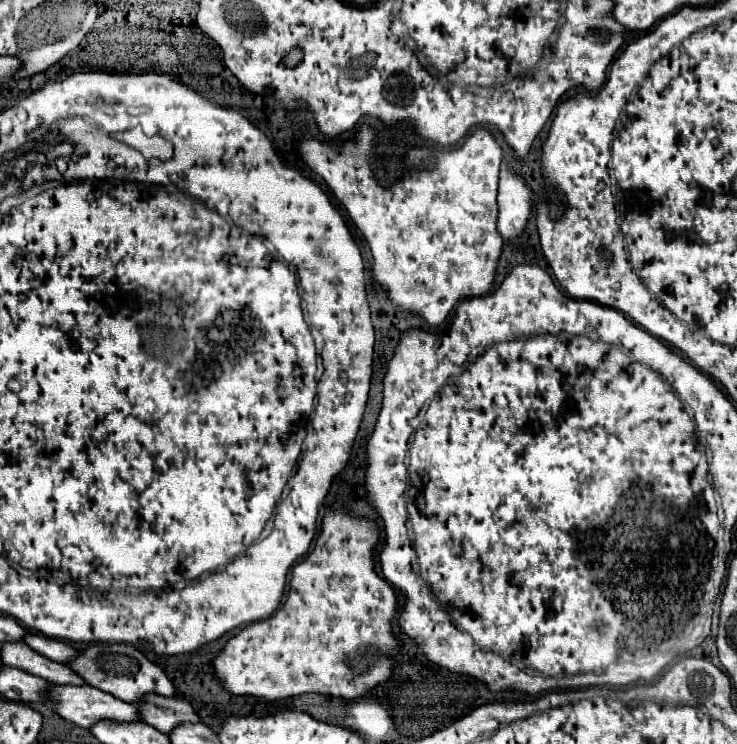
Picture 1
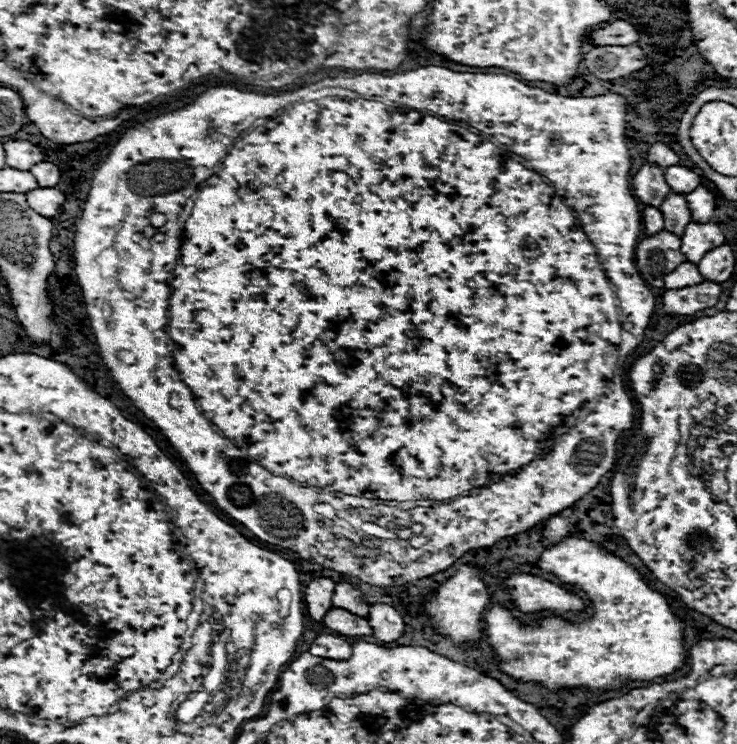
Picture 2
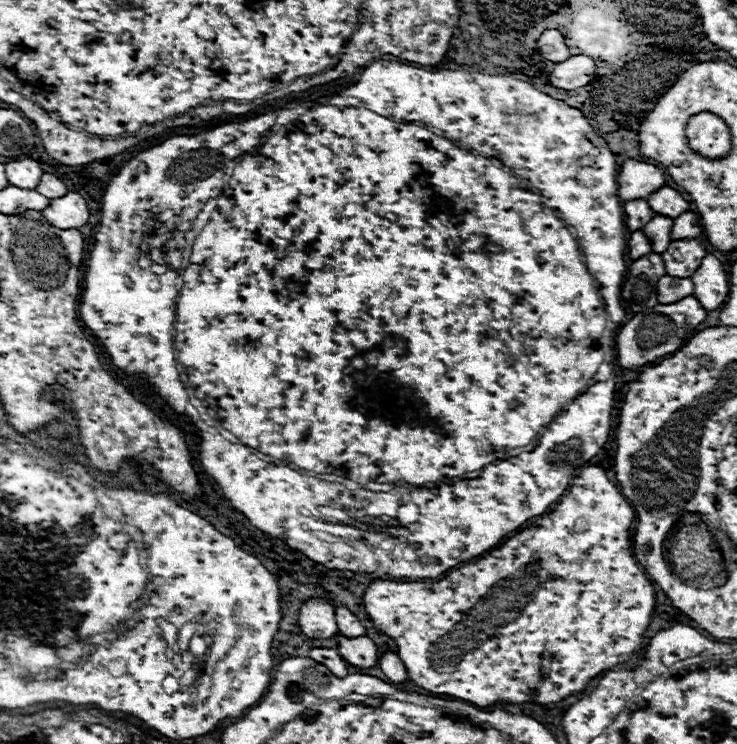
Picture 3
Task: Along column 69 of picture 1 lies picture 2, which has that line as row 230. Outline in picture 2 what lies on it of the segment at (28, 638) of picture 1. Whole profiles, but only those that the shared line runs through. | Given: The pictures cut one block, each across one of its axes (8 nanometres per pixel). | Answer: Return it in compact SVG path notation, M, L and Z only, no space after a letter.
M644 206L642 220L644 220L644 232L646 234L656 234L658 230L664 230L662 212L658 208L654 208L654 206Z

